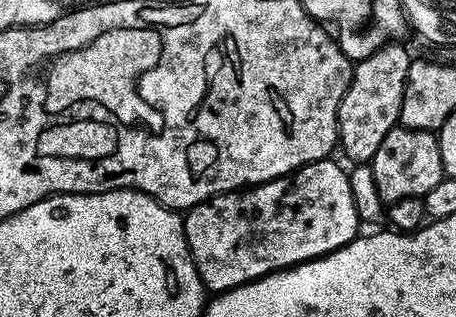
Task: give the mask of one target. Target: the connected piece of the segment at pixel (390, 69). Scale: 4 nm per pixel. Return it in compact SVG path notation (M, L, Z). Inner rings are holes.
M396 45L379 48L354 65L353 79L337 113L339 146L340 149L345 149L350 163L372 163L375 152L379 152L379 144L383 144L383 136L387 136L387 132L391 132L391 128L398 125L411 55L403 47Z

